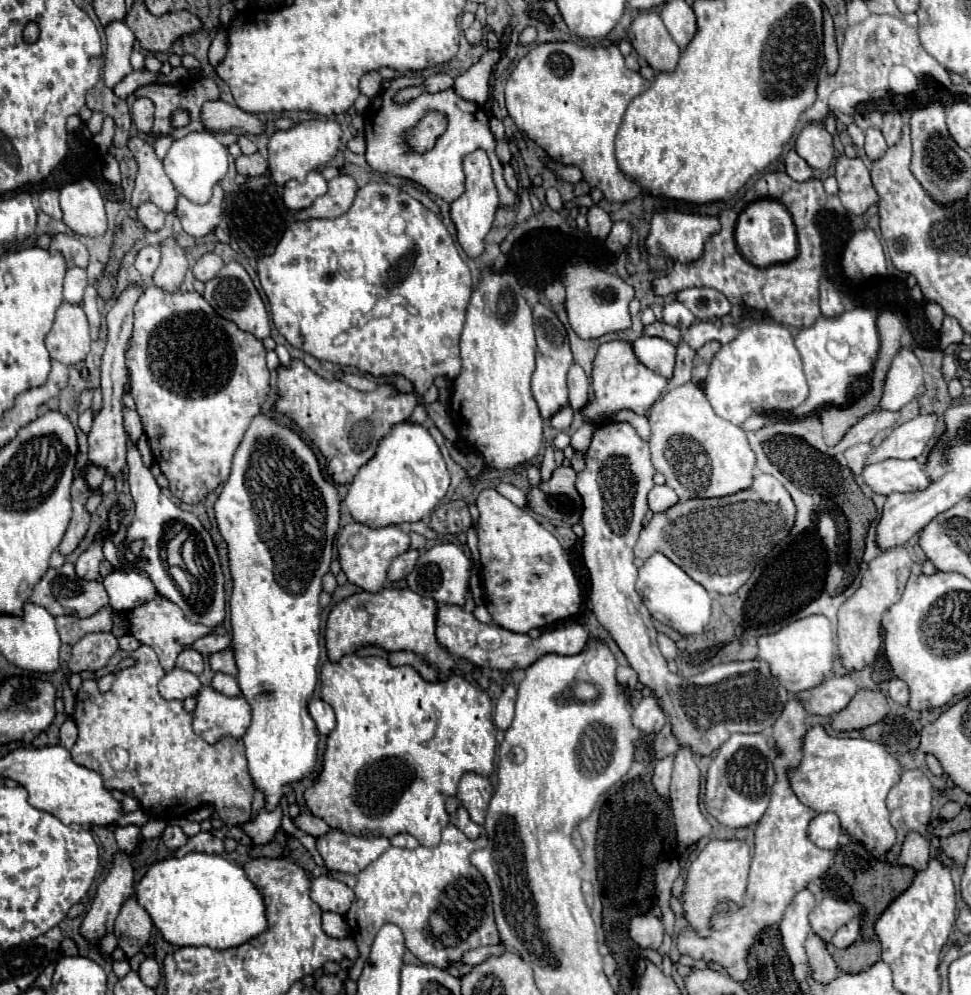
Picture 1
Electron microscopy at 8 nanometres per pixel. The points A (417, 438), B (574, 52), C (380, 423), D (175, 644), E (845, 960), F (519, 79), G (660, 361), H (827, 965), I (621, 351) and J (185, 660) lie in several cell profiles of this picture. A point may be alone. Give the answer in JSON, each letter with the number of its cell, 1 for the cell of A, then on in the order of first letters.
{"A":1,"B":2,"C":3,"D":4,"E":5,"F":2,"G":6,"H":7,"I":8,"J":9}

